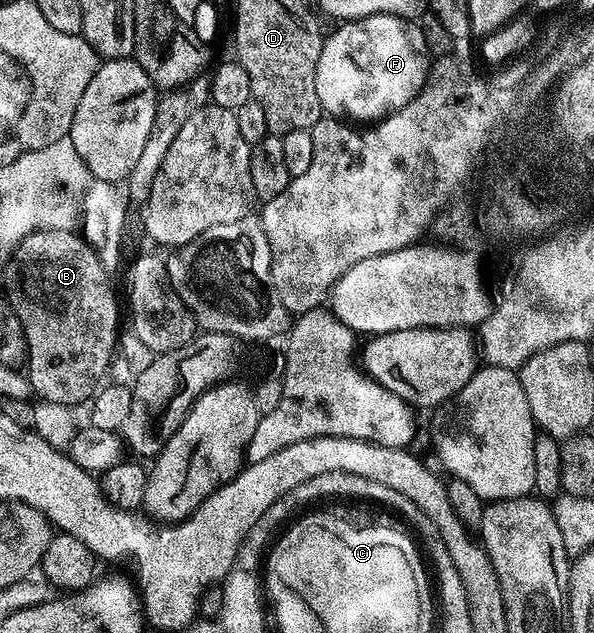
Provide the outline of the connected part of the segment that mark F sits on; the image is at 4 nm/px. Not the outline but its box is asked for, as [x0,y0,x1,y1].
[316,16,428,122]

